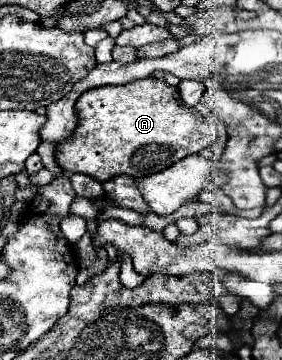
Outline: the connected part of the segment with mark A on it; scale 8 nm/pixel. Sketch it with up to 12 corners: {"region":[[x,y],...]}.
{"region":[[155,77],[89,89],[59,143],[99,183],[159,173],[217,139]]}

